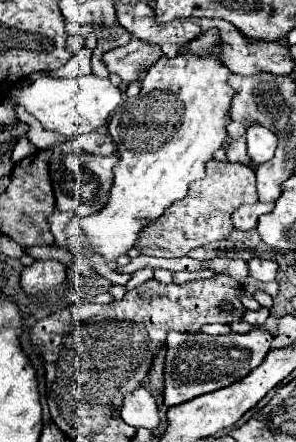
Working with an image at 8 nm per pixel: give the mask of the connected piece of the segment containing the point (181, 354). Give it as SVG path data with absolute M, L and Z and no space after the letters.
M252 329L246 335L228 333L220 337L212 337L206 333L168 333L164 363L164 403L168 407L174 407L198 395L212 393L240 381L264 361L266 353L270 351L270 343L272 335L264 329Z

